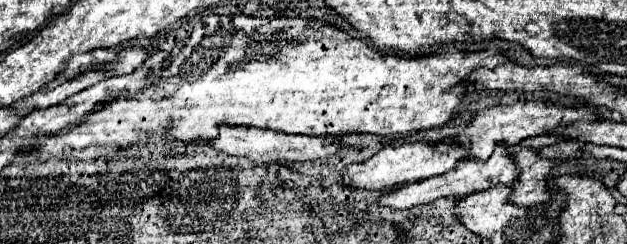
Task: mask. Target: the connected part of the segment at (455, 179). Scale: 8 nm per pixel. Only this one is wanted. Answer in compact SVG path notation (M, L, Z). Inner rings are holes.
M500 144L486 162L466 158L464 164L458 164L454 170L450 170L446 174L432 176L432 178L426 178L426 180L420 180L420 182L412 182L412 184L406 184L406 186L400 186L400 188L392 190L390 194L380 196L378 204L380 206L390 206L390 208L396 208L396 210L404 210L404 208L412 208L412 206L418 206L418 204L430 204L436 198L466 196L466 194L472 194L472 192L488 190L492 186L500 186L500 184L510 186L512 180L514 180L514 176L518 174L518 170L514 168L514 160L512 160L512 156L510 156L508 150L510 148L506 148L506 146Z

